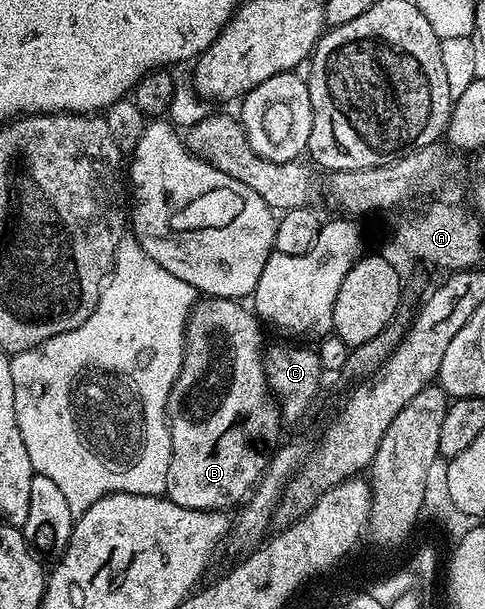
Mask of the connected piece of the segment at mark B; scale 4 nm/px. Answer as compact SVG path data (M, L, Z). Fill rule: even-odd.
M204 298L188 316L188 330L184 334L184 365L168 395L172 457L168 463L166 496L178 506L190 510L235 509L260 483L260 477L268 468L269 459L278 444L276 439L280 436L282 417L264 373L266 343L260 333L262 324L242 305L240 300Z

